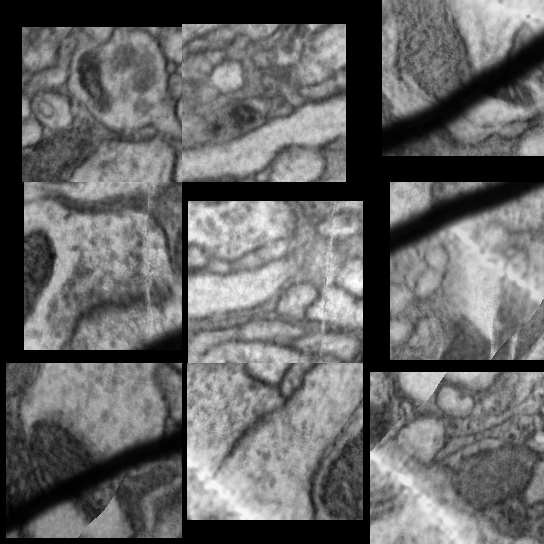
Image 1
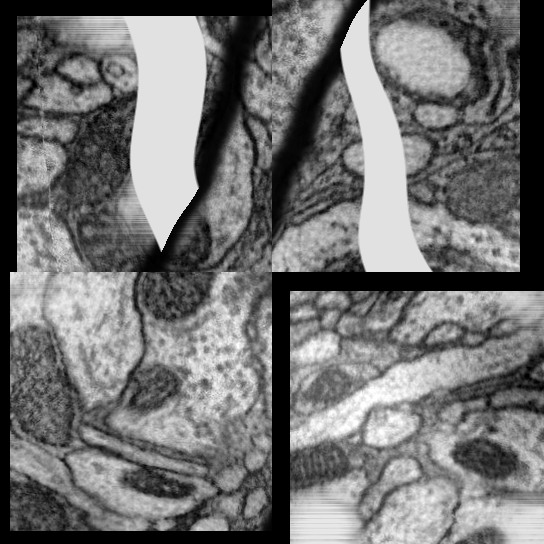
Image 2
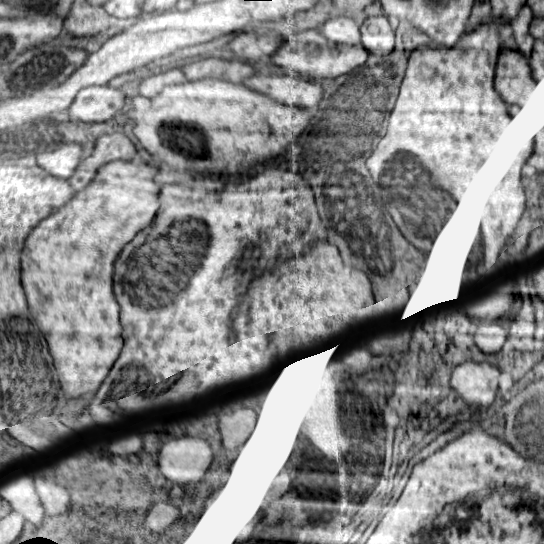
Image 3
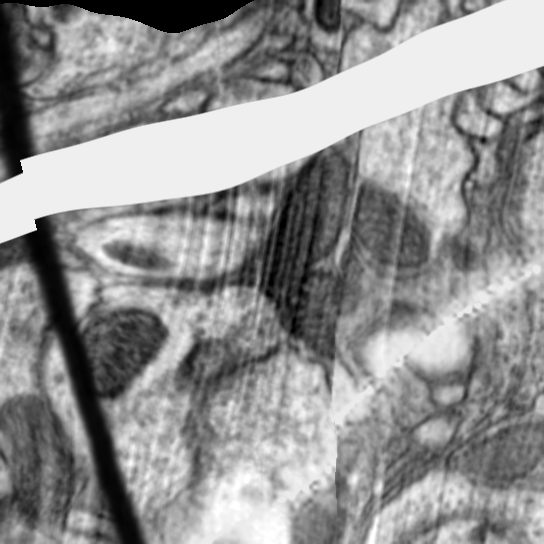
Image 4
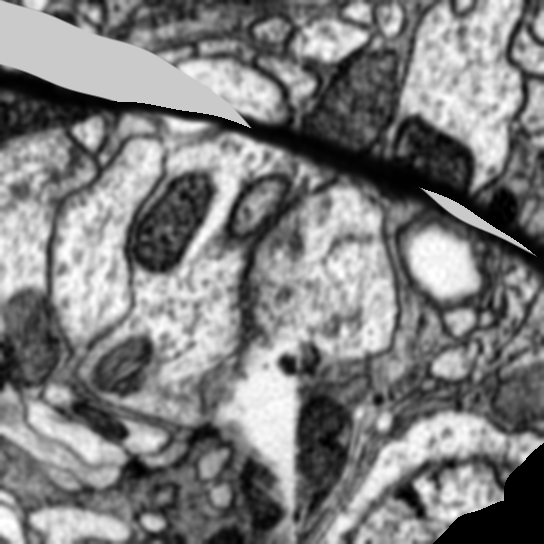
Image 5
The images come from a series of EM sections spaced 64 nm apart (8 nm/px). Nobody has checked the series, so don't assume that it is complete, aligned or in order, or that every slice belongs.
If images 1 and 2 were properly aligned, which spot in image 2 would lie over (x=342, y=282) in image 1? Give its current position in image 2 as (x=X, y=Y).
(x=56, y=70)

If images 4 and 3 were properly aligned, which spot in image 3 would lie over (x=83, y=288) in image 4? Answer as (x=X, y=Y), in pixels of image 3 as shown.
(x=143, y=193)

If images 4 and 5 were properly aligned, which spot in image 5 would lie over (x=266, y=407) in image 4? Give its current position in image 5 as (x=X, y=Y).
(x=314, y=257)

